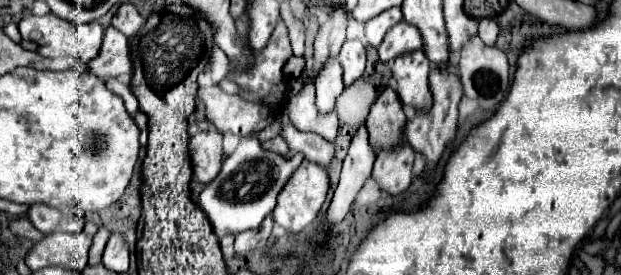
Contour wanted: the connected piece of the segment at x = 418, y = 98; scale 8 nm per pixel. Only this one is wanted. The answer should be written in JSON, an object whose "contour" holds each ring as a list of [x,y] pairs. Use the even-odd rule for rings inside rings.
{"contour":[[[422,49],[394,59],[392,77],[396,79],[396,93],[404,105],[410,105],[420,113],[430,111],[430,61],[422,55]]]}

